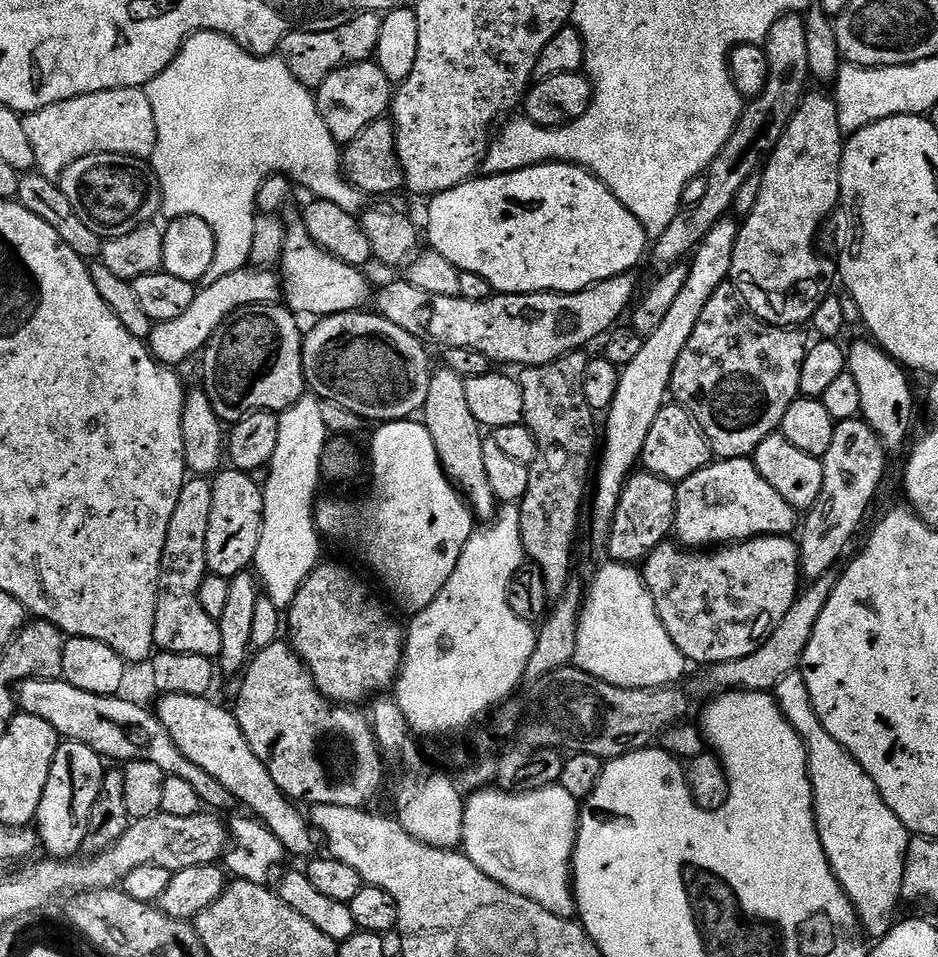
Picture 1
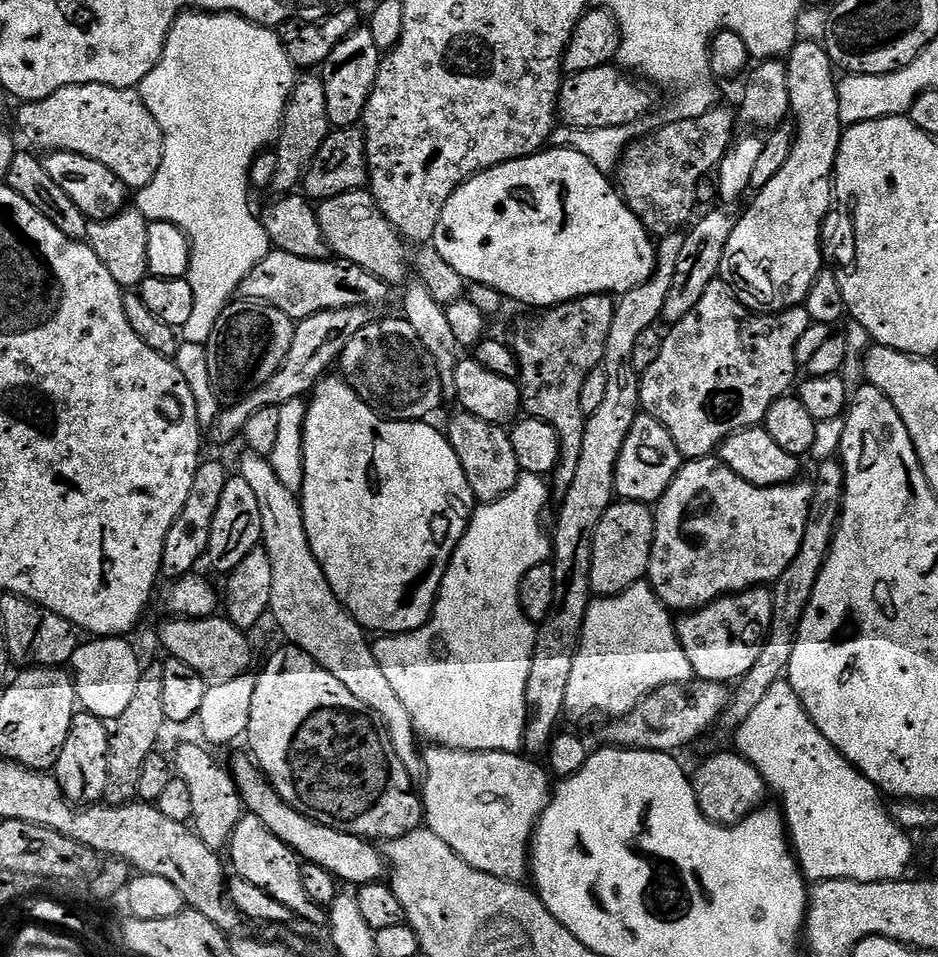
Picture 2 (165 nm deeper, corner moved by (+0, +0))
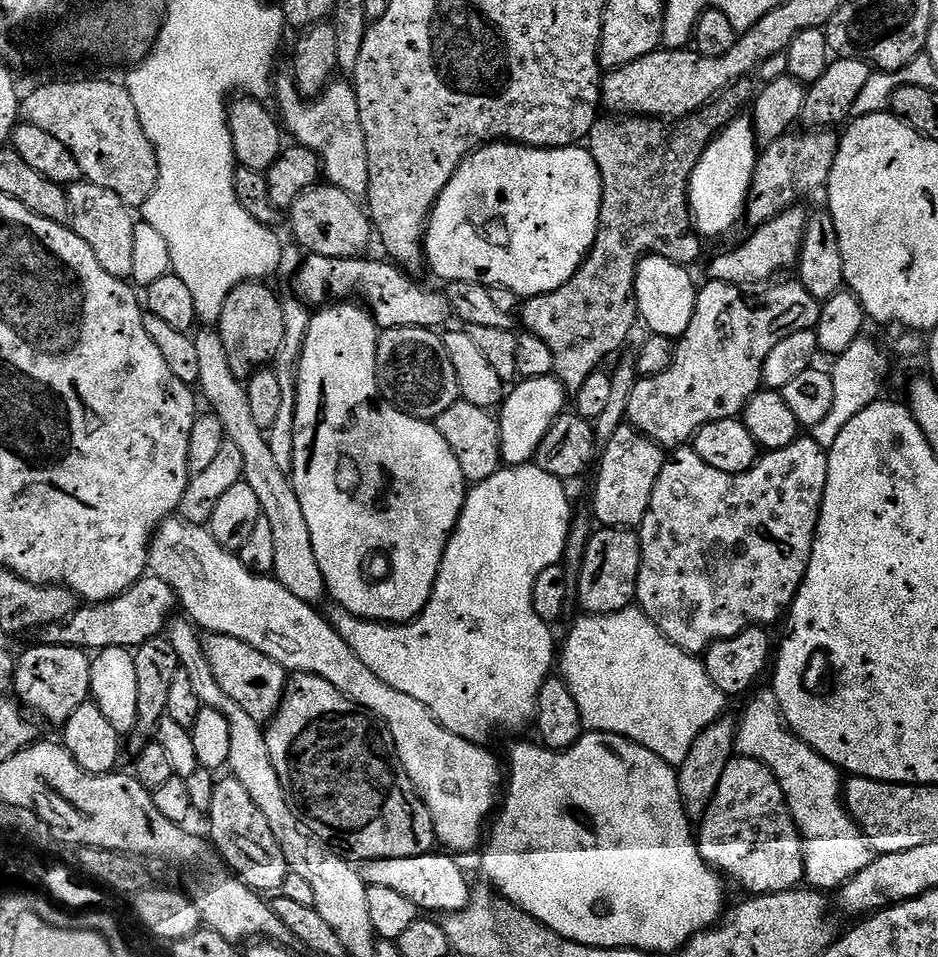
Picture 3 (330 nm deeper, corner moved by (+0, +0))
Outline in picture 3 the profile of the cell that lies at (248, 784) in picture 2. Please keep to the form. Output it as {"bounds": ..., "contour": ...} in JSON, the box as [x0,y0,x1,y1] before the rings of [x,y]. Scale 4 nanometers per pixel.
{"bounds":[358,854,473,914],"contour":[[[443,854],[444,856],[436,855],[366,860],[359,865],[358,871],[361,878],[364,879],[364,883],[368,886],[383,886],[396,891],[397,894],[403,894],[425,913],[436,914],[432,912],[440,912],[439,914],[447,914],[460,912],[471,900],[473,889],[468,888],[468,880],[464,877],[459,862],[456,861],[459,859],[448,854]]]}

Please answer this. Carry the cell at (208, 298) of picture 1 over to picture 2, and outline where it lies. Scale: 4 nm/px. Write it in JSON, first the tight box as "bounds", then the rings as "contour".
{"bounds":[239,250,389,322],"contour":[[[270,250],[250,274],[240,283],[239,295],[246,300],[260,300],[263,304],[282,310],[292,321],[299,322],[318,314],[322,310],[342,310],[377,306],[387,298],[389,285],[384,284],[374,274],[354,266],[354,262],[339,258],[311,260],[298,258],[294,254]]]}

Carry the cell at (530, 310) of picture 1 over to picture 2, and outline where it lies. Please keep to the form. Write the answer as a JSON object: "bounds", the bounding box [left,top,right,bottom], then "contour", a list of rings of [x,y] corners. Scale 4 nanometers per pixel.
{"bounds":[212,306,373,444],"contour":[[[365,306],[362,308],[343,308],[342,310],[322,310],[318,314],[310,314],[310,318],[299,321],[294,330],[294,342],[290,342],[290,350],[286,358],[282,358],[282,366],[258,390],[246,394],[235,402],[229,403],[216,416],[212,424],[212,440],[216,444],[228,444],[232,439],[243,433],[246,422],[258,414],[258,410],[267,408],[280,408],[291,399],[304,398],[312,389],[329,375],[328,368],[337,363],[340,352],[346,350],[346,342],[358,334],[368,324],[373,323],[373,309]]]}

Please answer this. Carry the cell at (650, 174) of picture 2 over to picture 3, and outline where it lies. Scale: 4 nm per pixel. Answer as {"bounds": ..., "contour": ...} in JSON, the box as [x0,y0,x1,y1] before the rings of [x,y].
{"bounds":[518,78,754,394],"contour":[[[745,78],[736,84],[725,88],[708,104],[703,104],[697,112],[692,112],[688,116],[684,116],[680,120],[667,121],[649,118],[646,116],[629,116],[627,118],[608,118],[612,120],[597,119],[595,126],[590,130],[586,141],[588,152],[594,158],[594,162],[598,166],[598,174],[602,182],[602,202],[600,203],[600,221],[598,222],[598,230],[594,238],[594,246],[589,250],[588,256],[582,262],[582,266],[574,274],[574,278],[570,278],[570,282],[566,282],[562,286],[558,286],[558,290],[547,292],[541,296],[527,297],[521,303],[518,309],[518,320],[522,325],[523,331],[534,334],[538,338],[542,338],[542,342],[546,342],[546,346],[550,348],[550,354],[554,360],[554,375],[563,386],[565,393],[574,394],[578,390],[582,390],[582,382],[586,382],[586,378],[590,378],[590,374],[594,374],[601,367],[600,364],[607,356],[615,357],[621,351],[620,347],[628,340],[628,335],[632,332],[632,327],[638,324],[638,305],[636,303],[636,270],[640,267],[645,256],[664,256],[668,260],[677,262],[689,262],[688,260],[696,260],[700,256],[701,237],[698,235],[693,222],[692,211],[688,209],[688,183],[692,177],[692,171],[696,163],[702,158],[702,154],[706,150],[708,143],[712,141],[713,136],[719,136],[720,131],[727,126],[737,116],[741,115],[753,103],[754,87],[753,81]]]}

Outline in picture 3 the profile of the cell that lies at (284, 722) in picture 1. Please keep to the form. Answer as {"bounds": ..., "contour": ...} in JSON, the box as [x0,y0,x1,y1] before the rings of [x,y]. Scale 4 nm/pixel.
{"bounds":[264,672,438,862],"contour":[[[309,672],[293,675],[284,688],[284,697],[280,708],[267,725],[264,737],[266,746],[270,750],[270,762],[274,762],[274,770],[278,770],[278,778],[282,778],[282,786],[286,790],[288,800],[296,809],[297,816],[304,821],[305,828],[322,841],[335,842],[345,857],[356,862],[381,860],[382,858],[414,858],[415,856],[429,855],[435,849],[432,847],[437,847],[438,841],[434,822],[430,818],[430,810],[422,802],[420,795],[416,793],[416,787],[412,785],[400,760],[396,757],[396,747],[390,730],[383,722],[377,720],[368,709],[358,706],[353,700],[346,698],[346,694],[342,694],[342,690],[338,690],[330,682],[326,682],[326,678],[318,678]]]}

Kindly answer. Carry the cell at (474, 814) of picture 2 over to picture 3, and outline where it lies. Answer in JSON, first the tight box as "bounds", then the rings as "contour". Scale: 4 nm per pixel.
{"bounds":[148,518,502,854],"contour":[[[179,518],[165,520],[153,533],[148,546],[148,567],[151,575],[162,578],[162,582],[172,587],[179,607],[188,611],[185,612],[187,619],[191,620],[197,629],[205,633],[217,632],[230,638],[238,638],[254,646],[254,650],[262,650],[262,654],[274,658],[274,662],[278,662],[289,673],[309,672],[318,678],[326,678],[326,682],[342,690],[346,698],[368,709],[390,730],[394,738],[396,757],[410,782],[416,787],[416,793],[430,810],[437,841],[441,845],[445,844],[449,848],[445,849],[452,854],[472,852],[476,847],[477,851],[481,847],[480,827],[483,826],[484,819],[486,824],[489,817],[497,811],[498,801],[502,796],[502,764],[487,752],[487,747],[463,740],[458,734],[446,730],[432,716],[429,708],[418,702],[418,698],[410,698],[410,694],[402,694],[394,690],[394,686],[386,686],[386,682],[382,682],[382,678],[378,678],[374,670],[366,670],[366,666],[362,666],[362,658],[358,658],[358,654],[354,654],[354,650],[346,646],[327,615],[319,616],[309,601],[294,598],[294,594],[290,594],[290,590],[286,590],[286,586],[282,586],[271,575],[251,572],[249,568],[242,566],[239,555],[218,546],[207,527],[187,524]]]}

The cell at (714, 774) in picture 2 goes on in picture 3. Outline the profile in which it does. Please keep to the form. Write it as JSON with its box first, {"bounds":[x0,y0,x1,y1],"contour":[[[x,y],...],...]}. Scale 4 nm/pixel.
{"bounds":[698,755,805,896],"contour":[[[737,755],[726,766],[722,782],[718,782],[718,790],[706,814],[699,821],[698,843],[702,858],[709,866],[723,874],[729,881],[737,880],[752,896],[790,892],[805,883],[804,840],[796,829],[782,786],[765,764],[751,760],[749,756]]]}

